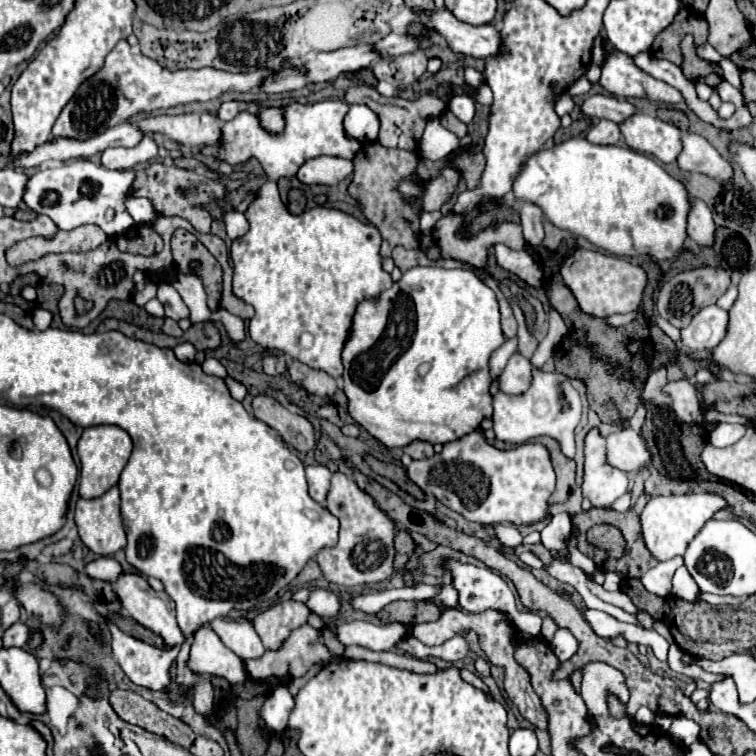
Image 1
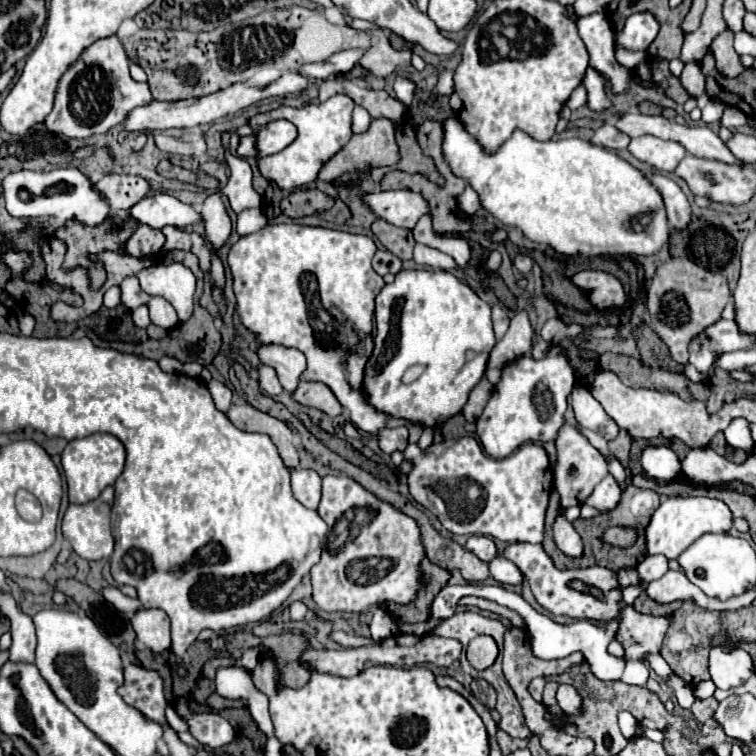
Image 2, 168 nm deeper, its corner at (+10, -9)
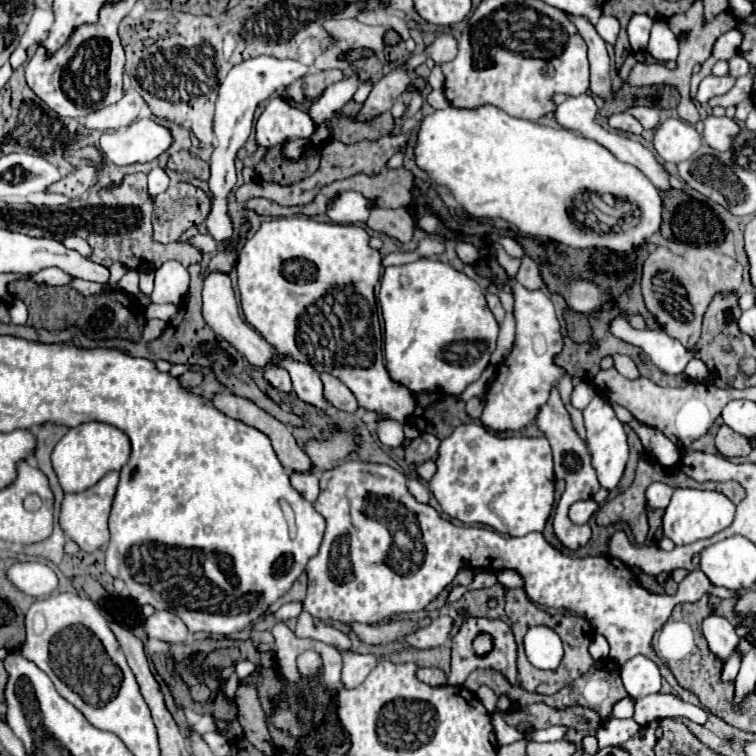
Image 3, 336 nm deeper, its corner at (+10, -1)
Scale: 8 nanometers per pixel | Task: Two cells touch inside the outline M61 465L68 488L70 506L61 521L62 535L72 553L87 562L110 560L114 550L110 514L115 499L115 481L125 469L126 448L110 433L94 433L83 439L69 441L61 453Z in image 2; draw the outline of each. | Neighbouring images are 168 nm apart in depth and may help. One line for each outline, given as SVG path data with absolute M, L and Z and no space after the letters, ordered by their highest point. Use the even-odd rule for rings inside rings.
M94 433L83 439L69 441L61 453L61 465L68 488L70 504L84 504L98 498L100 493L115 485L116 478L125 469L126 448L110 433Z
M109 485L106 487L98 498L93 499L89 503L84 504L70 504L64 513L61 521L62 535L66 540L67 545L72 553L77 554L79 558L87 562L102 563L101 559L106 557L110 560L114 550L114 539L111 533L110 514L115 499L115 487Z

